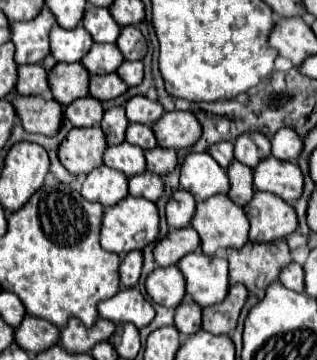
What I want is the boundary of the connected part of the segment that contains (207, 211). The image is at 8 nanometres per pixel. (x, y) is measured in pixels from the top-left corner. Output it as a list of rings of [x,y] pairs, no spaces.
[[[226,195],[198,201],[190,225],[200,235],[204,255],[216,255],[228,247],[240,249],[248,241],[248,219]]]

